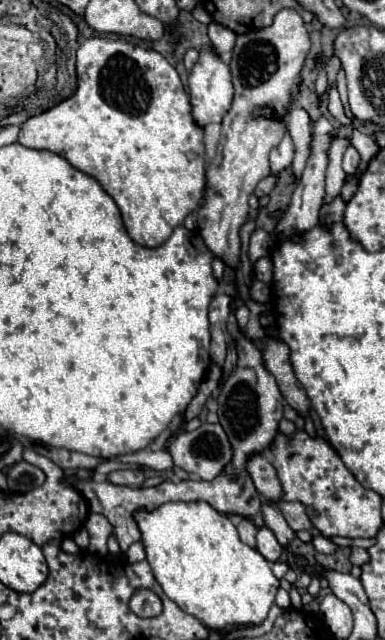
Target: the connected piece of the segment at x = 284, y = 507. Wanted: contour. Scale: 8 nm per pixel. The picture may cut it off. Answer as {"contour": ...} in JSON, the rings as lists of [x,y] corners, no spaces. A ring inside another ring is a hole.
{"contour":[[[280,501],[277,504],[274,504],[274,506],[280,509],[290,528],[294,532],[297,533],[301,530],[306,530],[312,536],[315,535],[314,532],[316,532],[316,530],[307,516],[305,505],[299,502]]]}

